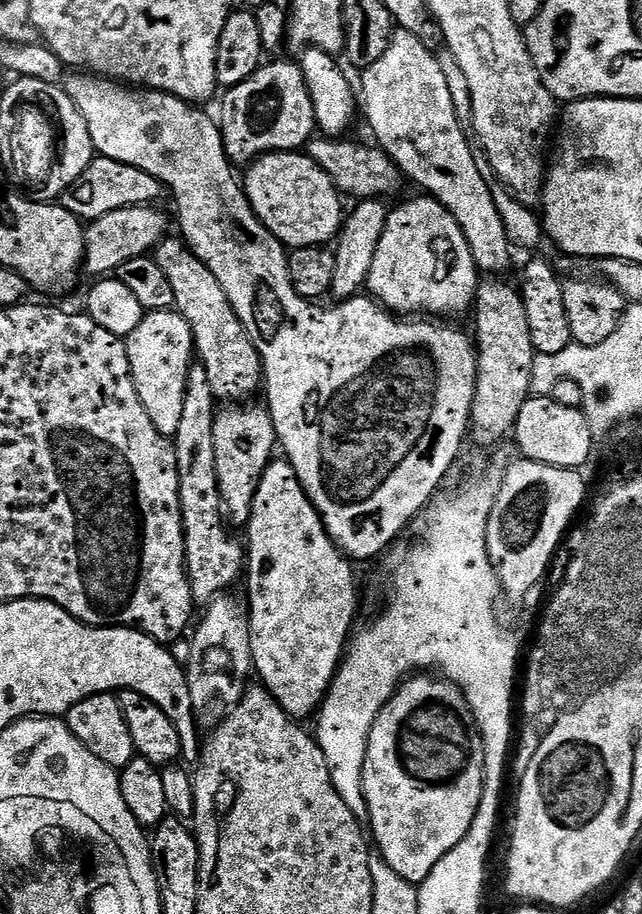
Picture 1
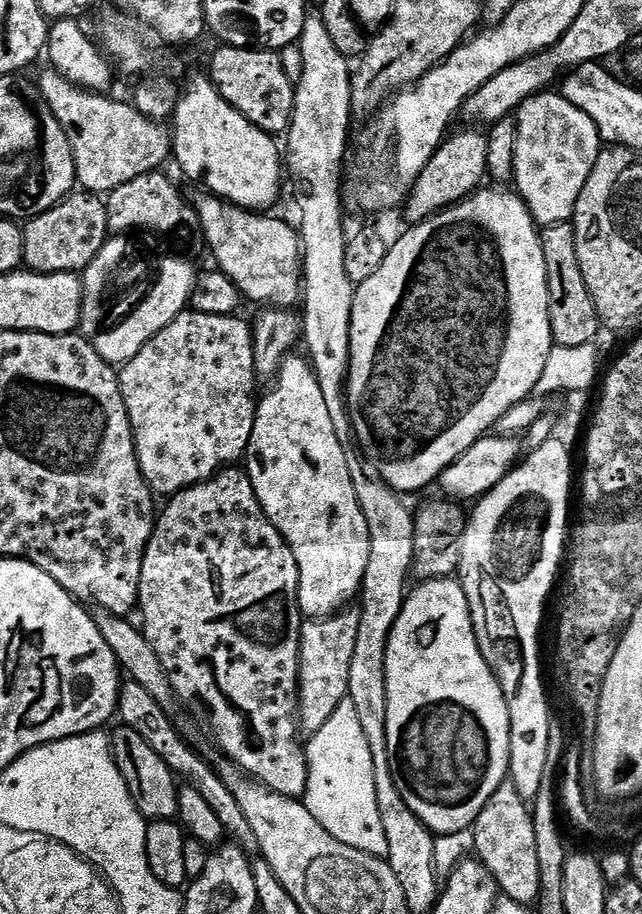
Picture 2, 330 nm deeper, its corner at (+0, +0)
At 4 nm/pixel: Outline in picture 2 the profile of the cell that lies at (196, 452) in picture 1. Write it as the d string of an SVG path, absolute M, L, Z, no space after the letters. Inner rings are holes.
M229 466L227 468L221 468L216 475L211 476L208 480L202 481L201 484L183 488L183 490L176 493L176 495L171 497L165 504L168 505L165 506L164 513L162 513L161 516L159 513L159 515L155 517L152 537L146 546L144 557L142 558L142 578L140 579L138 616L141 616L141 618L144 619L144 624L142 623L144 637L150 642L150 646L154 648L154 654L158 656L158 662L162 662L162 666L168 671L168 681L172 687L173 697L175 697L177 701L181 700L186 707L193 708L196 712L201 712L201 714L208 719L209 726L213 728L212 736L216 739L217 746L237 764L235 767L239 769L241 773L255 778L259 783L263 784L264 787L271 790L271 792L277 792L282 796L290 796L293 798L303 797L304 791L306 790L306 782L308 781L308 757L305 749L302 747L302 740L300 744L299 738L301 739L301 737L298 735L298 713L300 711L300 626L302 623L300 604L296 601L298 598L298 582L300 581L298 562L294 562L294 554L290 550L290 546L280 537L278 530L270 522L270 518L266 518L266 514L262 510L262 506L254 494L254 486L250 482L248 473L243 467Z

